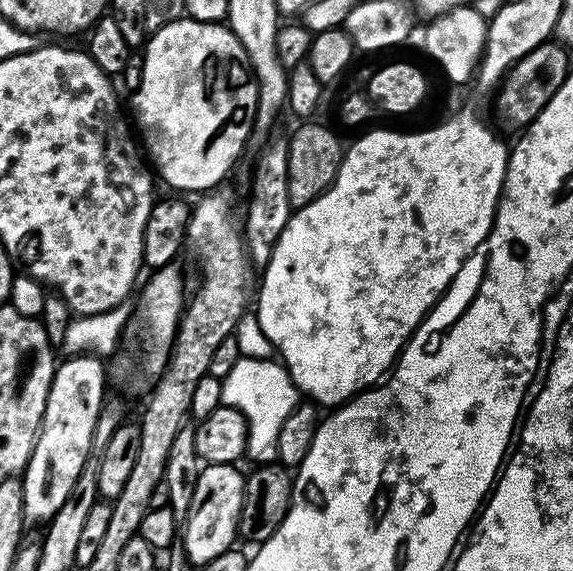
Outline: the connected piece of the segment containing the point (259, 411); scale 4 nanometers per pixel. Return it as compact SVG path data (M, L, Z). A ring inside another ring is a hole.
M273 358L236 359L238 362L221 378L221 400L226 406L235 409L245 418L247 433L245 435L245 454L254 458L254 463L269 464L277 458L277 441L283 420L293 411L299 401L299 387L280 361Z

